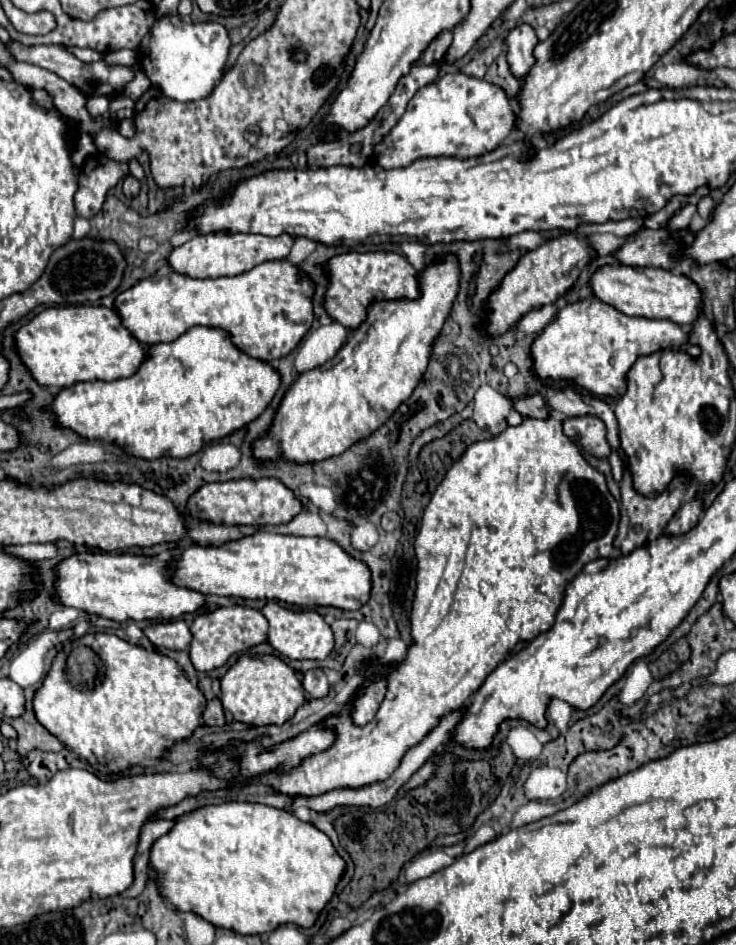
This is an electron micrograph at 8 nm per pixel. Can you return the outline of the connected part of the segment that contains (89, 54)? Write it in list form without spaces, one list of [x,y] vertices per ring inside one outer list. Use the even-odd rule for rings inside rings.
[[[70,48],[72,54],[76,54],[82,62],[96,62],[96,60],[102,60],[106,54],[104,52],[98,52],[98,50],[82,50],[82,48]]]

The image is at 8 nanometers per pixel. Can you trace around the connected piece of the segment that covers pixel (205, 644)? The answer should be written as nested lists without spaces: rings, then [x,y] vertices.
[[[230,606],[230,608],[218,608],[214,612],[204,612],[196,616],[196,620],[190,626],[190,632],[194,636],[188,648],[190,660],[198,672],[210,672],[214,668],[224,666],[230,660],[230,656],[266,642],[268,640],[268,620],[262,616],[262,612],[254,608]]]

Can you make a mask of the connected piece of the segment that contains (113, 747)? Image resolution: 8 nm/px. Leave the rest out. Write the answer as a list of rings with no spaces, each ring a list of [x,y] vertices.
[[[94,634],[86,636],[86,640],[90,648],[100,656],[106,672],[92,690],[78,690],[66,678],[66,654],[62,650],[58,652],[42,688],[36,690],[34,696],[36,718],[50,734],[54,734],[64,746],[72,748],[78,758],[88,760],[90,766],[104,776],[118,776],[132,766],[142,766],[142,760],[160,760],[176,742],[192,736],[192,732],[200,726],[202,712],[206,710],[206,698],[198,686],[190,684],[182,668],[172,658],[157,650],[132,646],[114,634]]]

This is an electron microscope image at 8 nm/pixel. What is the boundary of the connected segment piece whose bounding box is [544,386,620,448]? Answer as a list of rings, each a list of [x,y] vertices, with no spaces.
[[[546,386],[546,406],[550,410],[558,410],[564,416],[584,416],[584,414],[594,414],[598,418],[604,420],[606,428],[608,428],[608,442],[612,448],[620,446],[618,440],[618,424],[616,424],[616,416],[610,410],[610,406],[606,402],[602,402],[600,398],[592,398],[586,392],[578,392],[576,388],[554,388],[554,386]]]

